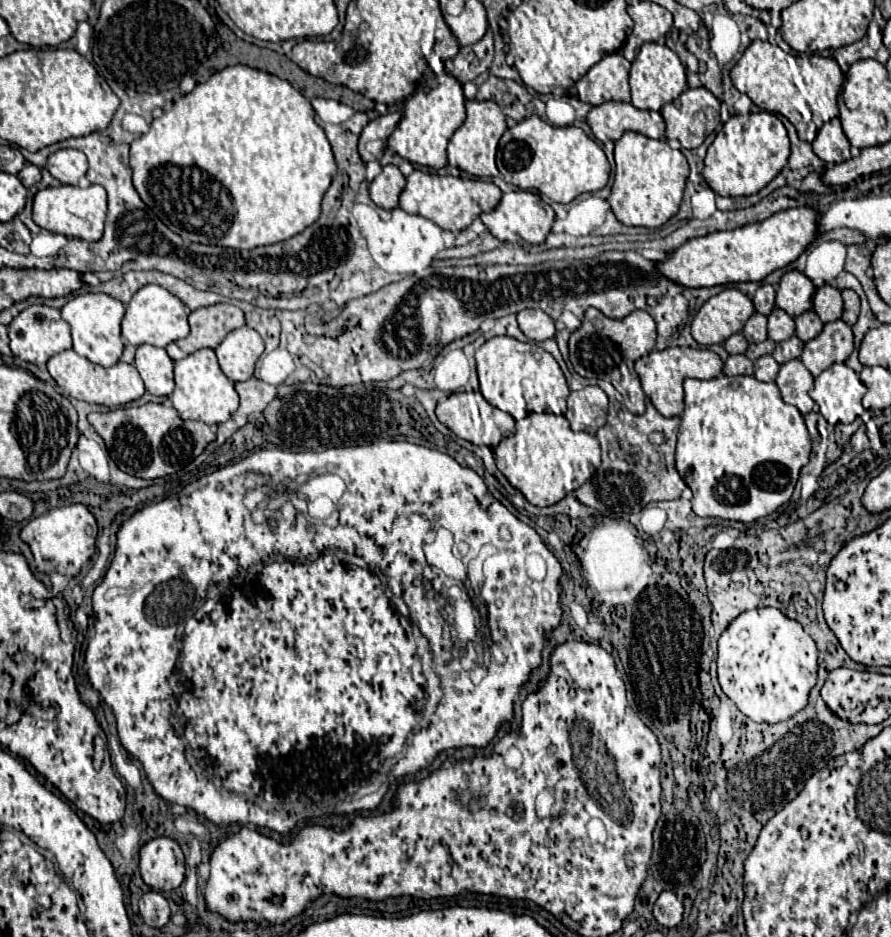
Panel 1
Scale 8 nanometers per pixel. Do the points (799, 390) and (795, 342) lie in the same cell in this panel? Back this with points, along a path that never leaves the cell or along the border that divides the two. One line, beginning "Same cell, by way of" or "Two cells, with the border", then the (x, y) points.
Two cells, with the border (780, 366), (783, 365), (783, 363), (787, 363), (787, 361), (792, 361), (793, 359), (800, 358)

